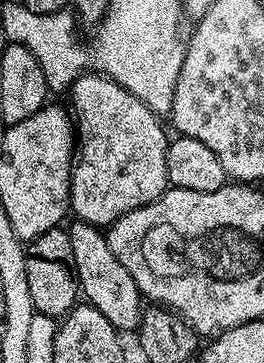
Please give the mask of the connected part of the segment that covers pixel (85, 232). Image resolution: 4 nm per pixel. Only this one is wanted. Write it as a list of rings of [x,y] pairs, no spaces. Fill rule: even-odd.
[[[78,219],[73,223],[67,230],[71,239],[71,253],[74,254],[77,282],[82,296],[86,302],[99,309],[118,331],[126,333],[125,331],[131,329],[136,330],[140,326],[143,314],[143,296],[135,285],[134,278],[123,267],[123,263],[115,257],[115,253],[112,253],[108,238],[100,228]]]

